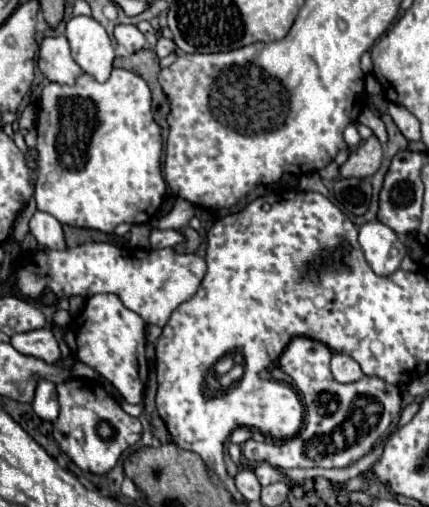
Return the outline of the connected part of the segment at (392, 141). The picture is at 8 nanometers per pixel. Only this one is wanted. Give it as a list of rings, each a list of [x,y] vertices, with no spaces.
[[[388,113],[382,115],[382,121],[386,123],[386,129],[388,129],[388,147],[386,147],[386,157],[392,159],[392,157],[396,155],[396,151],[406,149],[408,141],[406,141],[404,135],[398,131],[398,127],[394,125],[394,121],[392,121],[392,117],[390,117]]]

